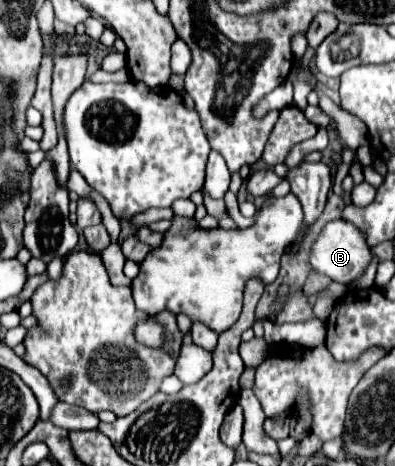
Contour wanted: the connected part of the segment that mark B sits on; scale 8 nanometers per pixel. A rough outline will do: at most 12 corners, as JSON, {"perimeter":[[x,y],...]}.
{"perimeter":[[349,220],[329,222],[311,266],[351,284],[371,262],[367,236]]}

